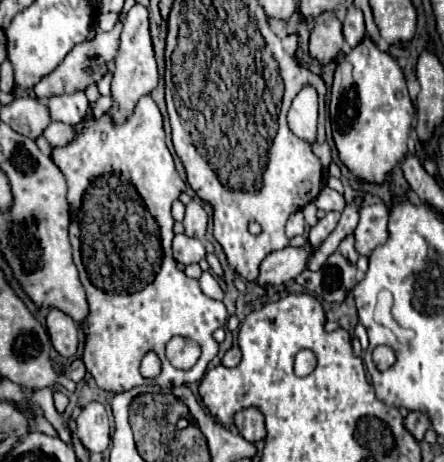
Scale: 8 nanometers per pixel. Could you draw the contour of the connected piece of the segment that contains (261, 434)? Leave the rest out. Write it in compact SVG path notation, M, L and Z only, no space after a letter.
M248 407L248 409L238 411L234 415L234 425L240 431L240 435L250 443L258 443L258 441L266 439L264 415L256 407Z

